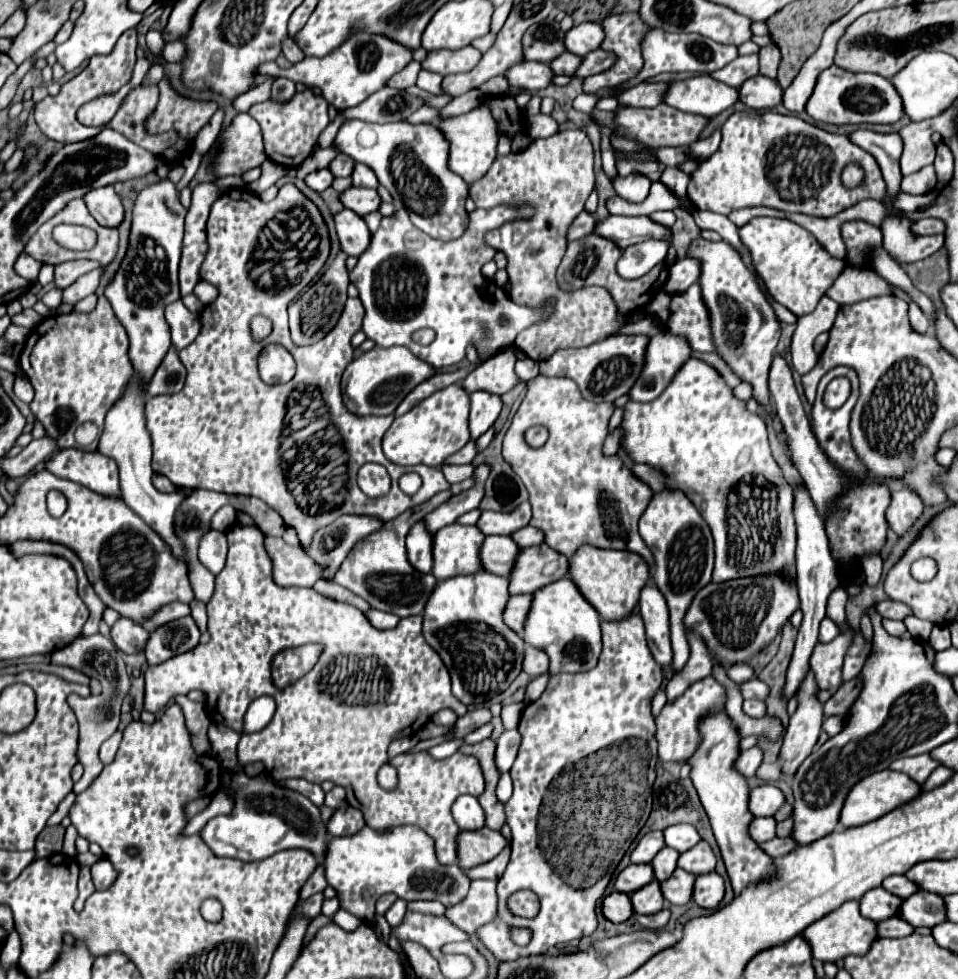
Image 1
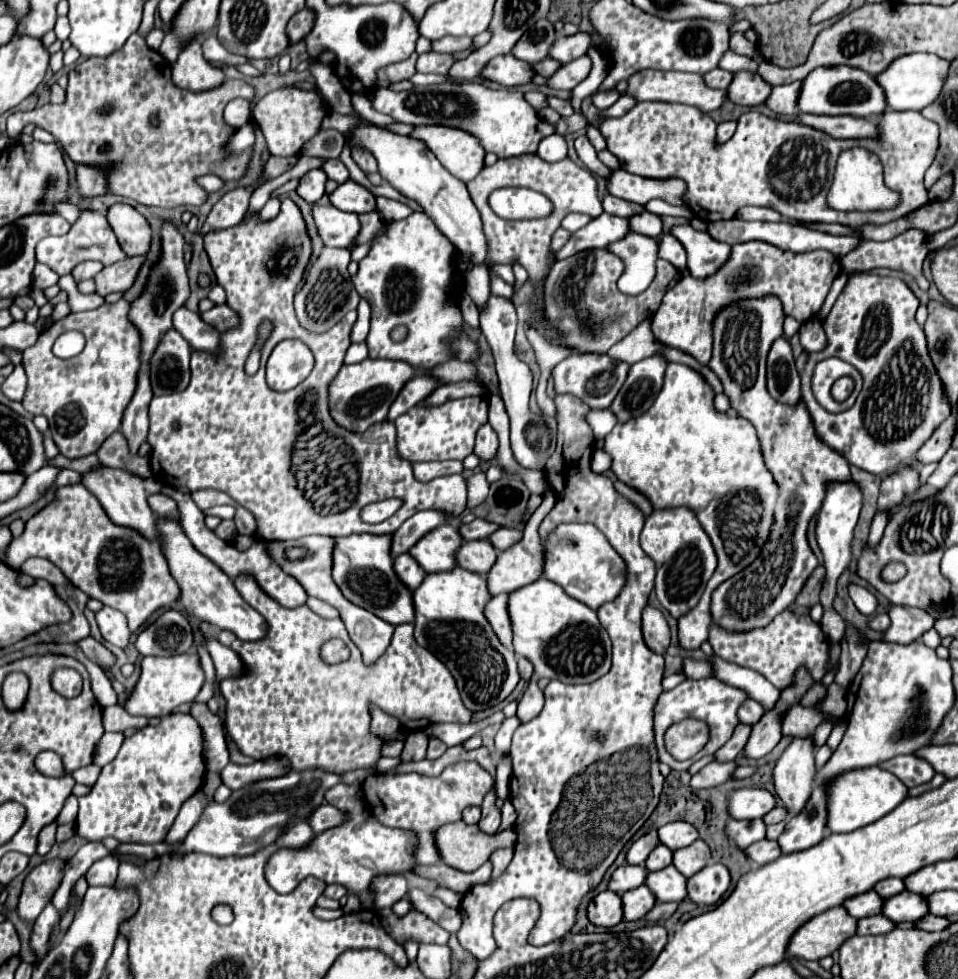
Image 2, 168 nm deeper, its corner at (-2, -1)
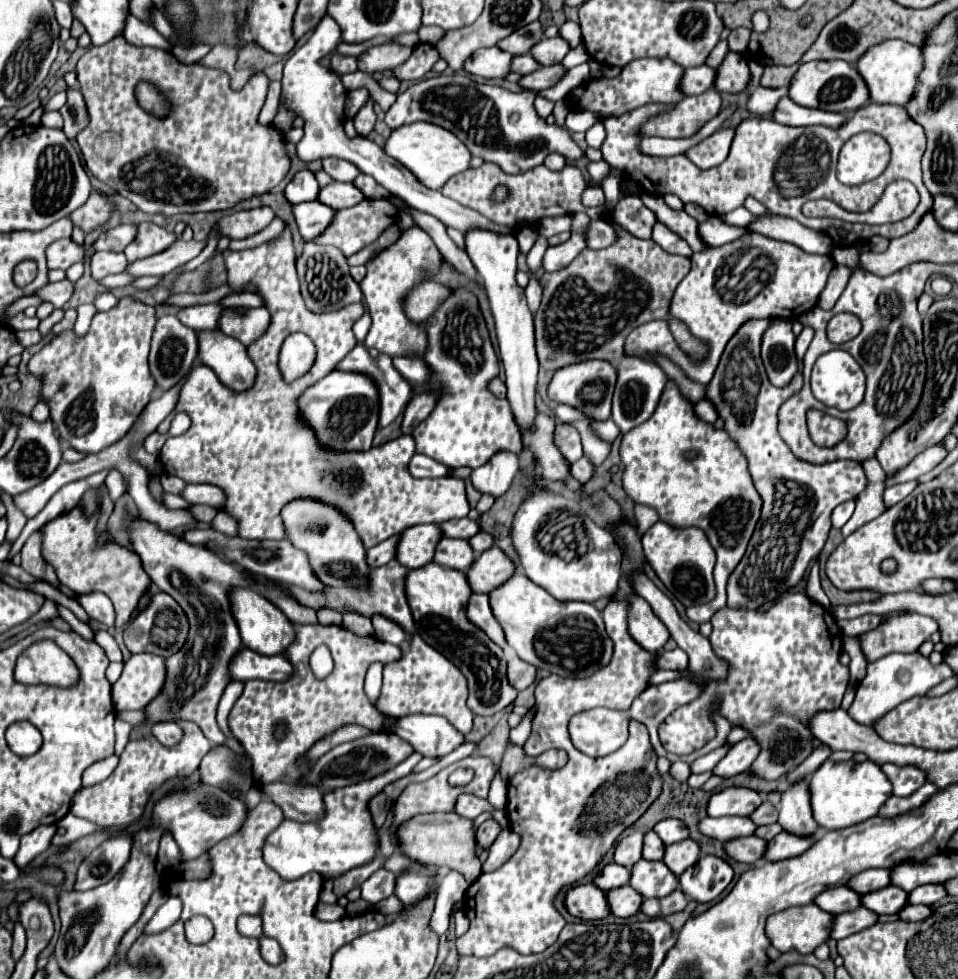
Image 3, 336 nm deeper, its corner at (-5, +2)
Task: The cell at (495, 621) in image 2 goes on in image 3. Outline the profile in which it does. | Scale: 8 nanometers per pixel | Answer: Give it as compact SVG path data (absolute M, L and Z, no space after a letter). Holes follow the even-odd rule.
M473 593L467 604L467 611L469 611L469 621L475 621L477 627L485 629L485 633L489 635L491 641L495 641L497 645L501 645L501 649L507 651L505 633L503 633L503 627L499 625L499 621L493 615L488 594Z

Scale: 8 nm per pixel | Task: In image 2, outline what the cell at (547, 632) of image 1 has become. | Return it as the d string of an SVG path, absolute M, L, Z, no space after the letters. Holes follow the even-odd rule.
M538 578L534 584L510 592L508 610L514 634L514 652L532 662L534 682L550 678L564 684L586 684L598 680L610 670L612 642L596 612L566 596L558 584Z

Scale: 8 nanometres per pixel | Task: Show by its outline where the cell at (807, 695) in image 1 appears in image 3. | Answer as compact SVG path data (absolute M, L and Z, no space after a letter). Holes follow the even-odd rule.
M809 777L797 779L787 785L787 789L781 793L779 803L779 825L797 835L809 835L819 829L819 825L813 821L811 801L809 801Z

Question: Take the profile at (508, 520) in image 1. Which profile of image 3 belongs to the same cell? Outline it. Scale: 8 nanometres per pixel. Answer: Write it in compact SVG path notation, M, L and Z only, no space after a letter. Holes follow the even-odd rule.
M465 517L465 519L451 519L451 521L445 521L445 525L441 525L441 531L443 531L445 537L471 539L473 535L477 535L479 525L477 525L477 521L471 521L469 517Z

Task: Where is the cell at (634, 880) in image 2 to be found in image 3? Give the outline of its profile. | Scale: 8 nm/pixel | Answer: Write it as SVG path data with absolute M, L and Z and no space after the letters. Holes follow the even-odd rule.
M609 863L609 865L601 871L601 875L595 877L593 883L595 883L599 889L603 889L603 891L611 891L611 889L617 889L617 887L627 885L629 879L631 879L631 871L629 871L627 867L617 865L617 863Z

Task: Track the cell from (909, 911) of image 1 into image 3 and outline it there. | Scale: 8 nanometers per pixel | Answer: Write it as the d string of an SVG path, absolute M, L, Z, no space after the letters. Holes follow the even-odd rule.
M889 885L889 889L881 889L877 893L863 895L867 909L875 911L877 915L889 915L889 913L899 913L907 903L909 903L909 893L903 891L901 887Z

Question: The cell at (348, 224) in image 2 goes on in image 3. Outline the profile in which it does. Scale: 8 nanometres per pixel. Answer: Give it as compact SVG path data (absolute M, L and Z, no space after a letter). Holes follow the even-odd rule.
M309 201L309 203L297 203L293 207L295 221L299 225L299 231L305 241L317 239L335 219L335 211L323 205L321 201Z

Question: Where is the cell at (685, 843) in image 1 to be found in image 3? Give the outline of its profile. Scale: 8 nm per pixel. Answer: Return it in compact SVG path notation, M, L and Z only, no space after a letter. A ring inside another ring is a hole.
M663 819L663 821L659 821L655 825L653 831L661 837L661 841L665 845L679 843L679 841L683 841L683 839L689 837L689 829L685 827L683 821L677 821L677 819Z

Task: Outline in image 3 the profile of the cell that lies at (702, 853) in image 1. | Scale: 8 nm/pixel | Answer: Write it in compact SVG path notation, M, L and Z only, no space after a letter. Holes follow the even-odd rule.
M685 839L679 843L673 843L665 849L665 865L675 873L681 875L683 871L687 871L691 865L697 863L697 859L701 857L701 847L697 841L693 839Z

